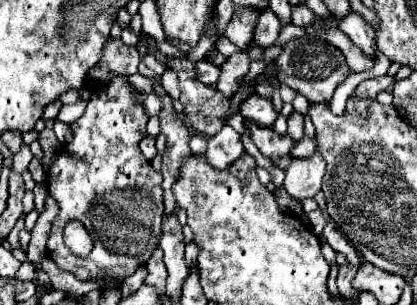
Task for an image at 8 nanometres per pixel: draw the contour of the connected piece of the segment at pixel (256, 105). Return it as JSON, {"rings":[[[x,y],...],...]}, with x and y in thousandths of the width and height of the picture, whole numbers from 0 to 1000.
{"rings":[[[607,305],[583,344],[578,344],[578,377],[607,403],[621,403],[631,416],[650,416],[664,390],[664,364],[655,351],[650,318],[621,318]]]}

